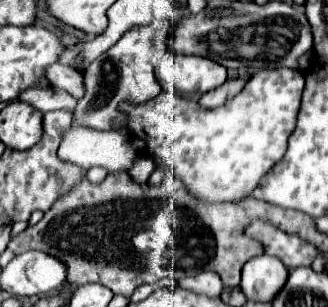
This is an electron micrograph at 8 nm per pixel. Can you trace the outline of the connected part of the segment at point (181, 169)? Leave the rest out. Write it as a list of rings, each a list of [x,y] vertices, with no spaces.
[[[264,69],[252,75],[252,79],[234,99],[214,109],[206,109],[192,99],[172,95],[168,99],[150,99],[142,105],[132,105],[124,101],[120,103],[120,111],[128,115],[126,127],[130,129],[130,133],[142,133],[146,151],[156,161],[156,165],[164,167],[176,179],[180,179],[188,187],[190,195],[196,195],[196,199],[204,199],[208,203],[242,201],[252,195],[252,191],[260,185],[260,179],[272,169],[272,165],[276,165],[284,157],[288,137],[296,129],[296,115],[300,111],[302,89],[304,75],[300,71]]]

